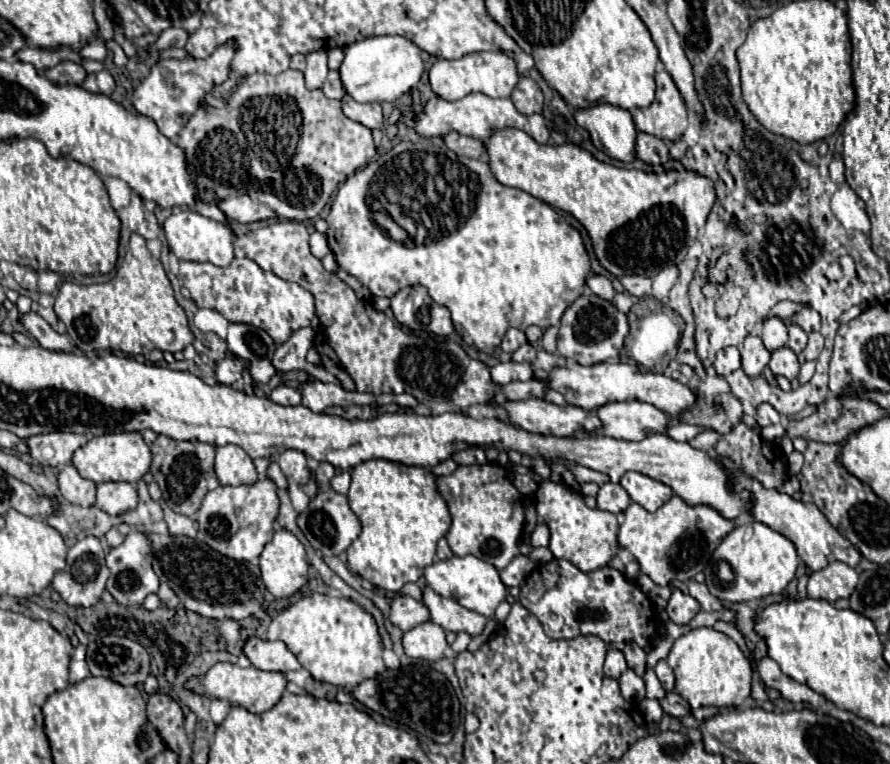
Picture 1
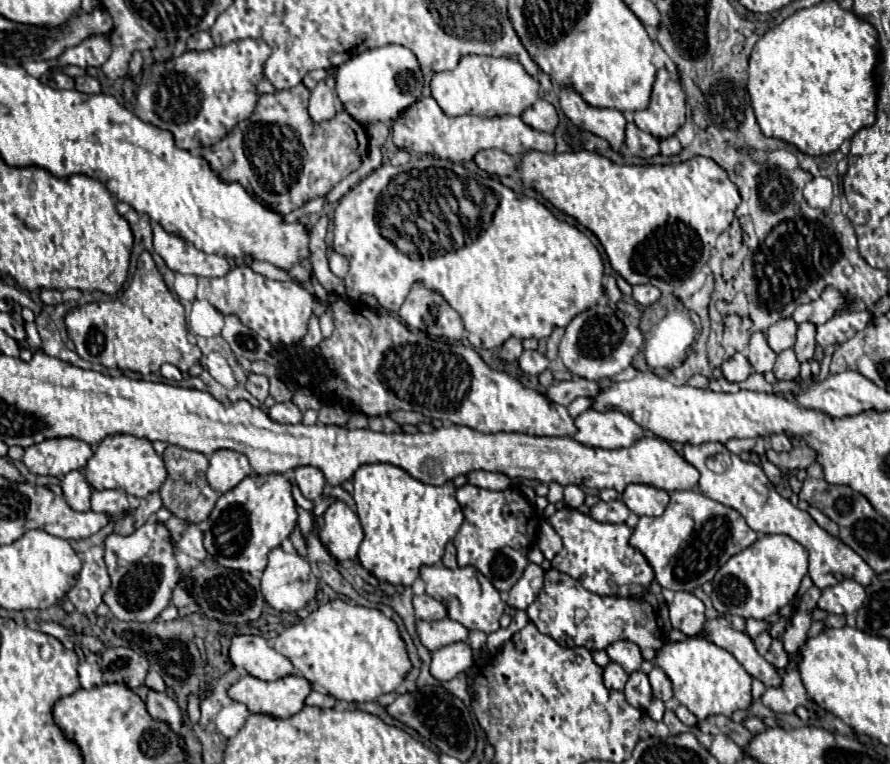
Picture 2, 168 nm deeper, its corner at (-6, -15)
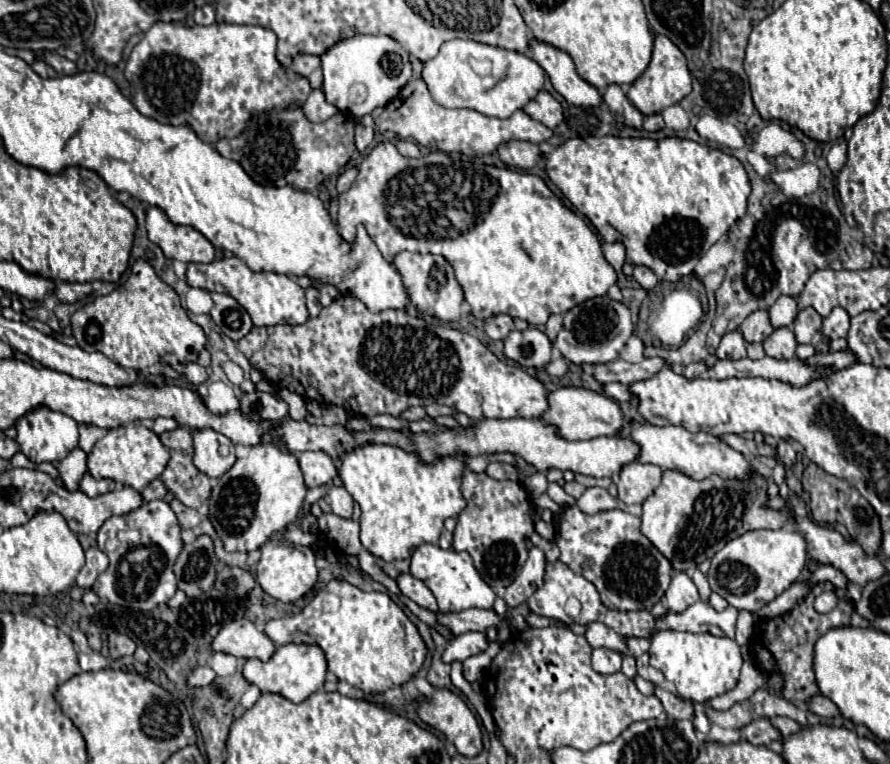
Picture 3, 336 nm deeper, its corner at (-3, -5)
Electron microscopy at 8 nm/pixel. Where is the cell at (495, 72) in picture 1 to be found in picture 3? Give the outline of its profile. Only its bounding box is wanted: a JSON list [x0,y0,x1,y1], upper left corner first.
[423,39,545,119]

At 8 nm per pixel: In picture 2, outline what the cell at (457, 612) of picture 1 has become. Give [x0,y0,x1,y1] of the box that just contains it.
[412,593,446,621]

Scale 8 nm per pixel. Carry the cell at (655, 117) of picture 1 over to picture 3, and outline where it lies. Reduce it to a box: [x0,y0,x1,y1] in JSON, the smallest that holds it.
[627,35,691,115]

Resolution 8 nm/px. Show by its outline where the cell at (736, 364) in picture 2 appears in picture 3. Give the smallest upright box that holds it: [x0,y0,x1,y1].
[717,331,747,359]

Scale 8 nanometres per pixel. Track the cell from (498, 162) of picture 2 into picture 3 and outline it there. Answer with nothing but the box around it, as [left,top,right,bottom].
[497,141,541,169]

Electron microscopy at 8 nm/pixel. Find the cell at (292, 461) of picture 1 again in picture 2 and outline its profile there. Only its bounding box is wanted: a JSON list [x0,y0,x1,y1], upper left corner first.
[294,467,326,501]

